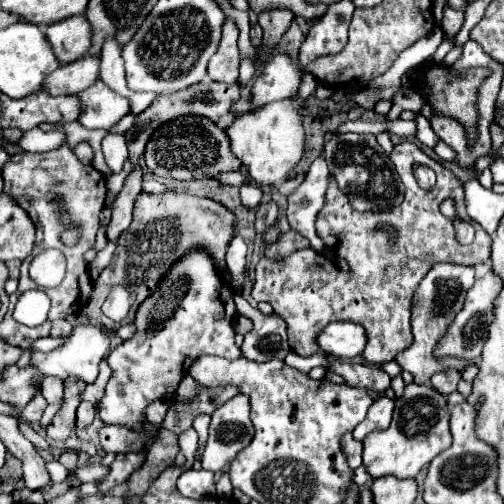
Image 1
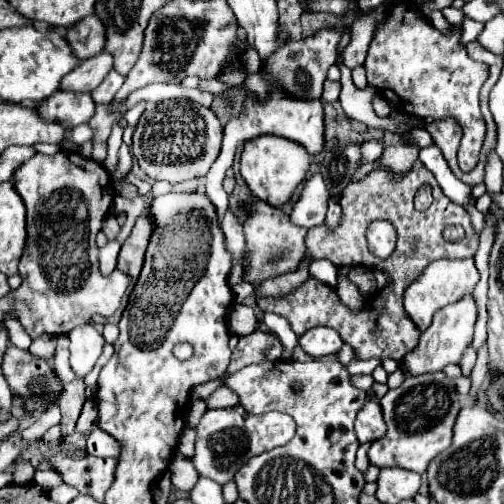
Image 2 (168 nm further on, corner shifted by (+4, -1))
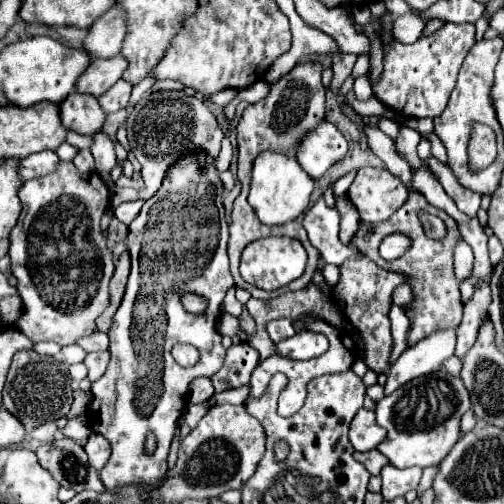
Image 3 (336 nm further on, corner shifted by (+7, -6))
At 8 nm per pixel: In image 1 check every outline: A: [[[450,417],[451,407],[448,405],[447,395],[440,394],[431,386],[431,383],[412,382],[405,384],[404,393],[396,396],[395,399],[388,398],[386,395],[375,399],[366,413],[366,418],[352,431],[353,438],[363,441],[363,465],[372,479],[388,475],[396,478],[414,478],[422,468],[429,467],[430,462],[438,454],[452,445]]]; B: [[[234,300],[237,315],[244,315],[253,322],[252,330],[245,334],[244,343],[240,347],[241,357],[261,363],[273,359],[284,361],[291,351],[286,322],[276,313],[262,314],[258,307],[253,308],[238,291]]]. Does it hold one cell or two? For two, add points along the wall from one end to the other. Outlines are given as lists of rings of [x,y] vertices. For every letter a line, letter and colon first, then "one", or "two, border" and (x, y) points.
A: two, border (395, 399), (388, 427), (372, 431), (363, 441)
B: one

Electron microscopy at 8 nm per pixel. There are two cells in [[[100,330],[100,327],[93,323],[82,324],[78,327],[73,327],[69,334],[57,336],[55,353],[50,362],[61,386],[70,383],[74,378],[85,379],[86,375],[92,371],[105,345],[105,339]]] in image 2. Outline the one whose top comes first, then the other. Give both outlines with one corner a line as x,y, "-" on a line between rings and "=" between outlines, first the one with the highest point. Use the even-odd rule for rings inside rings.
93,323
73,327
69,337
69,362
78,379
85,379
92,371
105,345
100,327
=
67,334
57,336
57,345
55,348
54,356
50,360
52,370
55,372
56,378
59,379
61,386
76,378
72,372
69,362
69,337

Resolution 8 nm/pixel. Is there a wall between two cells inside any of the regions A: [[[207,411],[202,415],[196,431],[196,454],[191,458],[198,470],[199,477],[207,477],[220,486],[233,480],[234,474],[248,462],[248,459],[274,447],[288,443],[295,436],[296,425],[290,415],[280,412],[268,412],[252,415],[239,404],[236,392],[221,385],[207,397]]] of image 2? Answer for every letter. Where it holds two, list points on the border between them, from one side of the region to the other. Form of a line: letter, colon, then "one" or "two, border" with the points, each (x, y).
A: two, border (238, 404), (222, 407), (207, 410)

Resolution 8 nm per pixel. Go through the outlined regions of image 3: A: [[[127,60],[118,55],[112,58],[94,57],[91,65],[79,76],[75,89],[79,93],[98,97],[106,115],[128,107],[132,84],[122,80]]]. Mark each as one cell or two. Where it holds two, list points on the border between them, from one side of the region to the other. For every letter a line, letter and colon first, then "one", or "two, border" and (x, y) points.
A: two, border (121, 79), (109, 87), (98, 97)

